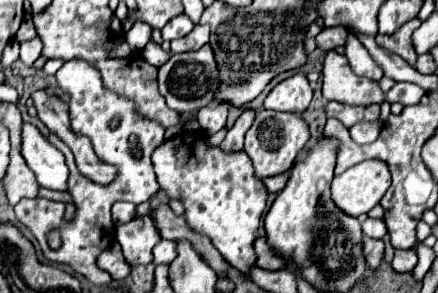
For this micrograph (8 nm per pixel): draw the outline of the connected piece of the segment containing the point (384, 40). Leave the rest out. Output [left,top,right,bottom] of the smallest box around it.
[376,17,420,61]

